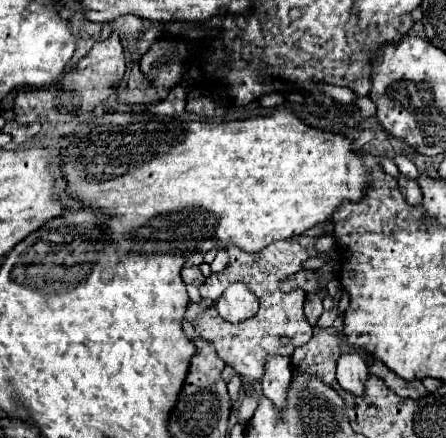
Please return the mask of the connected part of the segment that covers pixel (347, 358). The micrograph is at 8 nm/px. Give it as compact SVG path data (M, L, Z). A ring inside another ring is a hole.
M341 354L337 360L337 380L343 390L351 390L351 394L363 394L365 378L369 376L365 360L357 354Z

